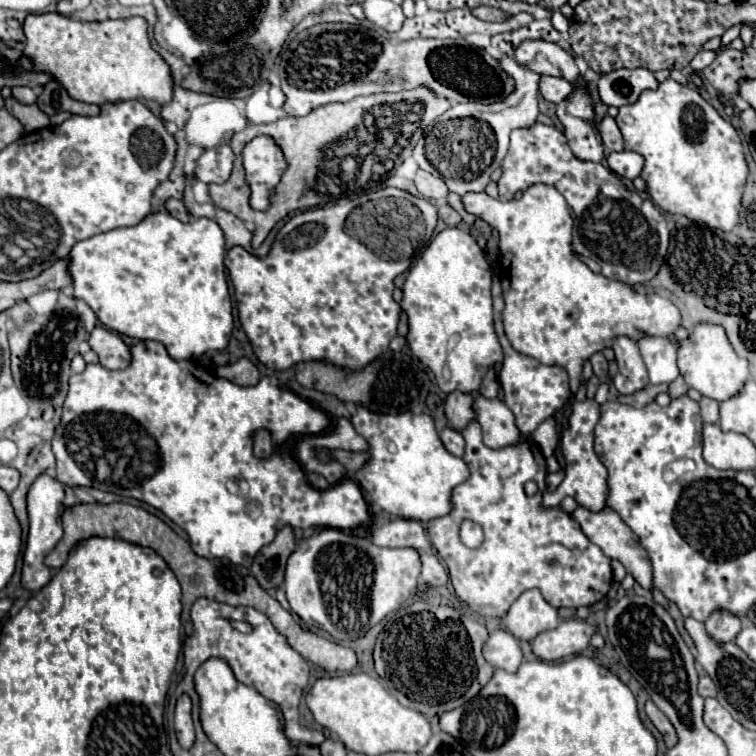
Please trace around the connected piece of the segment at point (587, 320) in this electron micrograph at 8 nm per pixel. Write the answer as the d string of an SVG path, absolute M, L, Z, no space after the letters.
M548 184L530 186L518 200L496 200L486 192L468 192L462 196L464 210L490 224L499 234L500 260L510 260L508 272L501 278L504 284L505 307L502 320L506 336L516 352L532 356L542 364L554 364L567 371L572 395L580 387L582 364L594 352L602 352L612 346L612 336L630 336L636 340L638 334L670 336L680 326L678 308L660 296L642 296L628 284L608 280L606 276L594 274L584 262L580 262L570 246L572 240L572 216L564 196Z

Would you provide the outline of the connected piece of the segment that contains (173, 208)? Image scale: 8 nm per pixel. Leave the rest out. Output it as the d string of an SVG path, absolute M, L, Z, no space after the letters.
M172 198L172 200L166 200L166 208L168 208L168 212L170 212L174 218L178 218L180 222L190 222L190 220L192 220L182 200L174 200L174 198Z

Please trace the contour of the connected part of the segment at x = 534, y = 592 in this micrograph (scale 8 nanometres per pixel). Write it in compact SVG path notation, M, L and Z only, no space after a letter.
M532 588L520 594L520 598L502 618L502 622L516 638L532 640L536 634L548 628L556 628L558 610L542 598L538 588Z

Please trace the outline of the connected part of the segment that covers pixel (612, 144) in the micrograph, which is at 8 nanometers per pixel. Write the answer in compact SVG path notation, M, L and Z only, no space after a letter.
M606 116L600 124L598 124L598 130L602 134L602 140L604 140L604 148L608 152L622 152L624 150L624 138L622 138L622 132L616 124L616 120L612 116Z

